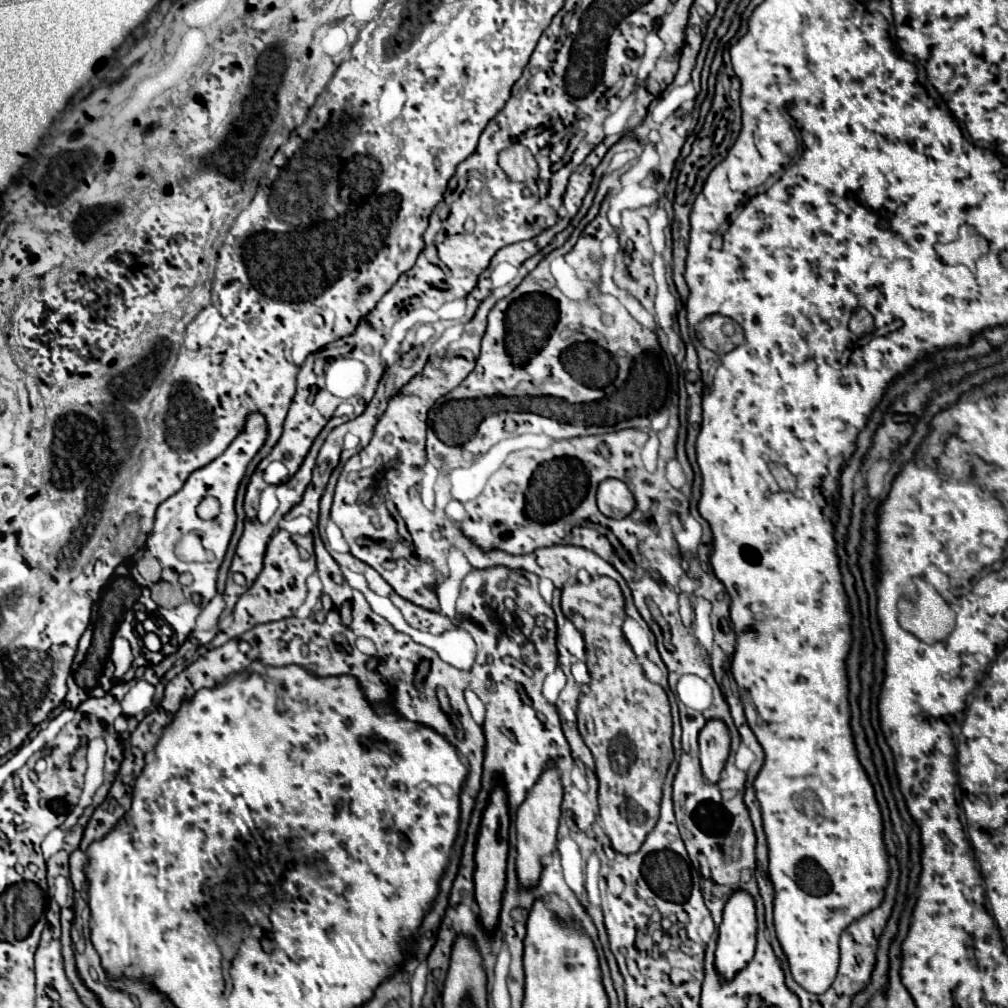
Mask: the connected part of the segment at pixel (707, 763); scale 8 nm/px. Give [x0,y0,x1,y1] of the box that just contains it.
[699,720,729,784]

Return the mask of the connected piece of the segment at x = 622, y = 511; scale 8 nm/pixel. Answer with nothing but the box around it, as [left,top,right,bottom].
[597,478,635,518]

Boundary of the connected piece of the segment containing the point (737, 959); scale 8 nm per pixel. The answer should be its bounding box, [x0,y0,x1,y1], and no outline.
[715,890,757,982]

